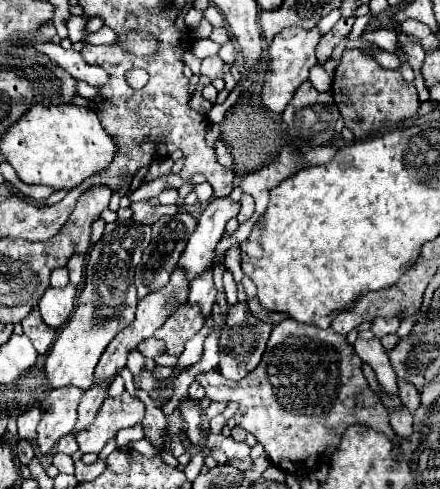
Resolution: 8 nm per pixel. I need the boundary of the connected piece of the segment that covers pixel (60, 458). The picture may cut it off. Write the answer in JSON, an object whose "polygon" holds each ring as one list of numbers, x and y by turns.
{"polygon":[[55,453,53,455,53,465,59,469,59,473,73,473,75,471,71,455,65,455,65,453]]}

